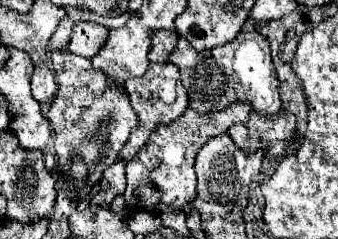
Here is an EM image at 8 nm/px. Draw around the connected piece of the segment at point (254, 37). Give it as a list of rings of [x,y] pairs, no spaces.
[[[243,30],[231,42],[203,52],[197,52],[185,38],[179,38],[169,60],[181,70],[183,84],[189,90],[189,106],[203,114],[223,110],[233,100],[249,100],[253,110],[267,116],[281,110],[279,80],[271,62],[269,42],[257,30]]]

